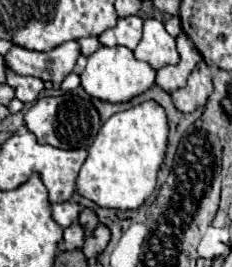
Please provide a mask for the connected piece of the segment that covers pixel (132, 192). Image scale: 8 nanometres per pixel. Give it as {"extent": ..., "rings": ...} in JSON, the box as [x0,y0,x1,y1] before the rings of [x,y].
{"extent":[75,101,167,211],"rings":[[[153,101],[115,113],[103,123],[89,155],[79,171],[75,191],[99,207],[129,211],[143,205],[155,191],[155,179],[167,149],[167,117],[163,107]]]}

